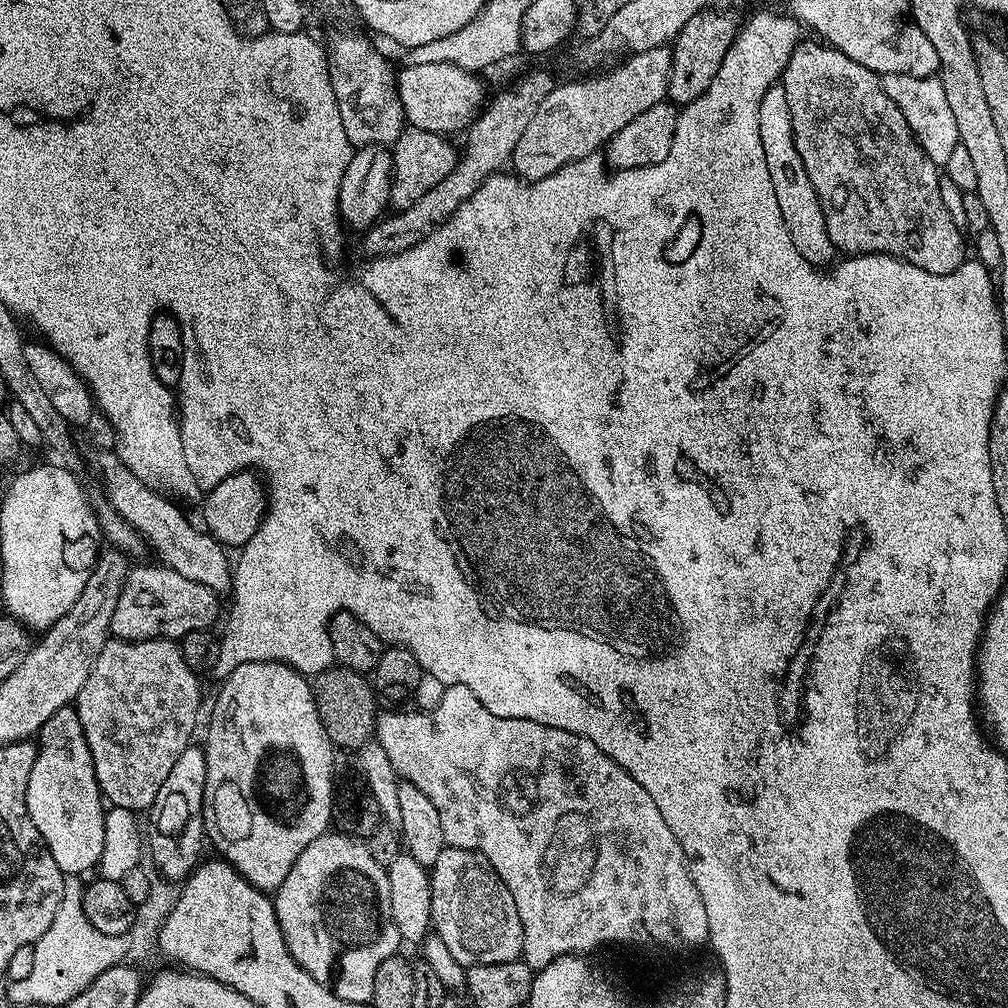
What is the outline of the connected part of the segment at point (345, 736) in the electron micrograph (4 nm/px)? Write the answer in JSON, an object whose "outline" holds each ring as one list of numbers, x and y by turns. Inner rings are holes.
{"outline":[[329,666,323,672,315,673,314,691,324,729,337,749,359,750,362,745,373,739,376,730,378,696,365,673,343,666]]}

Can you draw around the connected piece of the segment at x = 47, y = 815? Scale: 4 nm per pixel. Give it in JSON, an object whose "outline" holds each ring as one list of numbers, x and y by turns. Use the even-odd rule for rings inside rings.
{"outline":[[69,706,58,710,58,714,50,717,38,733,38,751,34,770,30,772,26,806,34,826,54,854,54,862,58,862,58,866,64,873,88,872,91,868,93,871,99,865,106,838,106,826,104,825,106,801,96,777,91,748,86,740,84,726,75,707]]}

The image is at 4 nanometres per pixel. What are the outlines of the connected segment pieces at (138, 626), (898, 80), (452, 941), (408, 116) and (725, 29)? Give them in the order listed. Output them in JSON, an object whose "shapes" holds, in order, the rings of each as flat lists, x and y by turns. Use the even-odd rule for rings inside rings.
{"shapes":[[[152,564,129,567,122,594,118,594,118,607,114,609,111,635,117,640,178,642,194,630,211,629,211,624,220,616,221,597,217,592,198,582,190,582,190,578,182,578,173,568]],[[883,73,882,83,884,93,902,110,902,118,910,126,916,141,922,146,924,155,928,156,938,166,944,166,950,154,960,145,958,125,954,122,954,113,946,99,946,90,942,90,939,75,926,78,914,78,910,74]],[[449,848,438,854,438,862,430,869,432,877,432,928,444,940,457,962,465,966,470,964,501,964,521,959,524,951,524,931,522,918,518,918,518,906,514,906,514,894,502,882,502,878,490,866,482,854,474,850]],[[439,60,419,63,399,69,396,77,396,89,402,102,405,121,411,127,441,134,452,134,448,132,456,132,459,128,467,129,485,103,481,77,475,72,462,70,462,66,442,64]],[[728,10,699,12,682,26,671,45,673,69,670,70,667,97,671,103,683,106,706,94,706,86,714,82,714,74,718,74,718,66,722,66,722,58,726,58,726,50,730,50,738,31,738,20,736,24,732,14]]]}

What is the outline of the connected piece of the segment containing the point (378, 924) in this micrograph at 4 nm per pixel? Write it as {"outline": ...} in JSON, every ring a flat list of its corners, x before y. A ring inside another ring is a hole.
{"outline":[[325,834,310,842,310,846,298,854,298,862,290,866,286,882,276,889,274,903,276,917,292,957,338,998,346,1002,358,1002,362,1006,371,1005,374,974,378,974,378,966,382,966,386,958,401,951,402,941,390,910,387,871,374,862,374,854,370,854,367,843,363,839,343,834]]}

